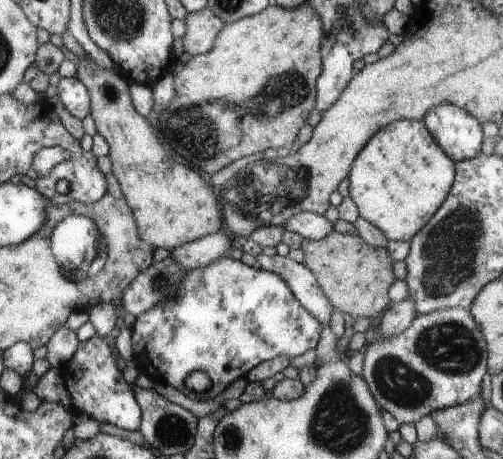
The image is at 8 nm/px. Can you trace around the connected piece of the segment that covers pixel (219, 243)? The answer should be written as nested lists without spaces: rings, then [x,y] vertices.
[[[220,230],[201,237],[199,240],[173,248],[170,257],[183,270],[190,271],[201,268],[215,259],[226,257],[228,249],[233,248],[231,245],[232,238],[226,233],[226,230]]]

